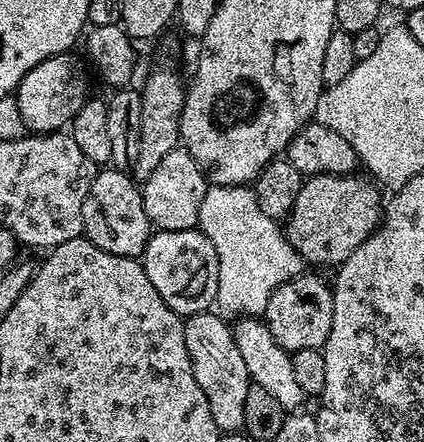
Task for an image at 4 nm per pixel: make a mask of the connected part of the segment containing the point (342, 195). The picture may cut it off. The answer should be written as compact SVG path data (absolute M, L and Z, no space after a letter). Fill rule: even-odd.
M322 174L303 179L300 195L296 197L296 206L292 206L289 216L284 221L284 233L307 265L343 264L378 229L384 215L384 196L381 196L383 193L377 183L366 180L361 180L358 174L348 176Z

